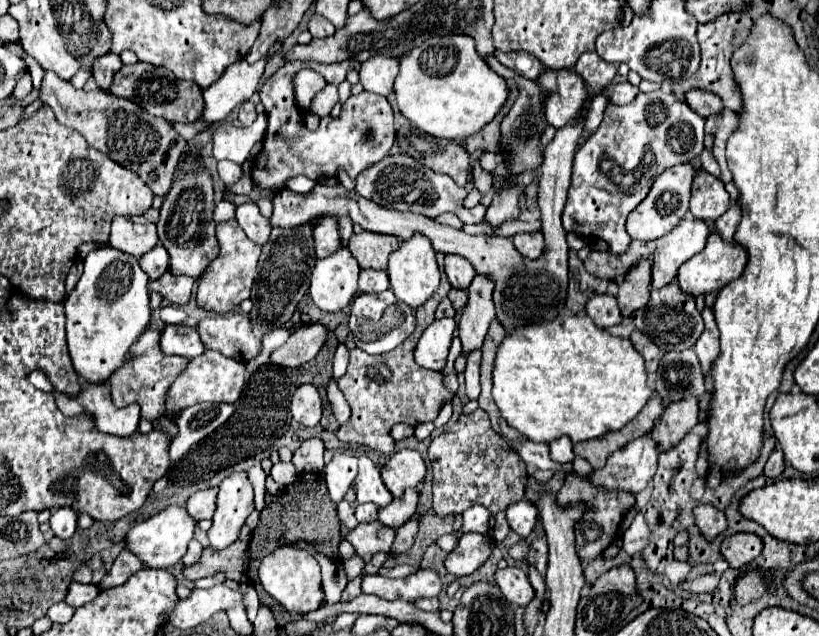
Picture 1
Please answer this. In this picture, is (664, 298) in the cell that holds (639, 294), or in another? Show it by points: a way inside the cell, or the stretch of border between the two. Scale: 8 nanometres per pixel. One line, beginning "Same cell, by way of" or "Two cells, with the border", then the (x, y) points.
Two cells, with the border (630, 320), (631, 315), (635, 311), (647, 306), (647, 303), (650, 301), (650, 290), (652, 288)

